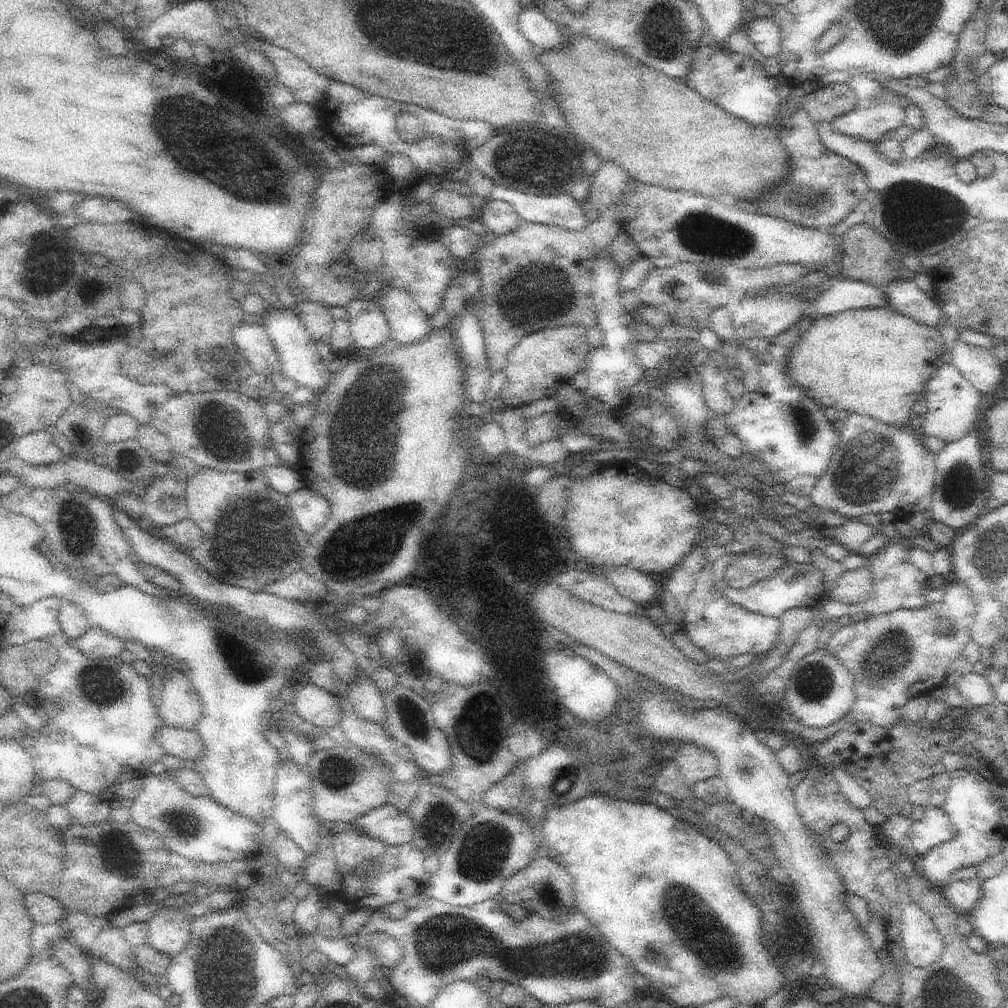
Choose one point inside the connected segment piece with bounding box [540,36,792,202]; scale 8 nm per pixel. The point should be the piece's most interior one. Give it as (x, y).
(660, 131)

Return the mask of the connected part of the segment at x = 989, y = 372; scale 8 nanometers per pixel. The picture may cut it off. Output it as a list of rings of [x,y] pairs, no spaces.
[[[958,340],[958,342],[954,342],[950,352],[952,353],[953,366],[983,396],[988,392],[992,394],[998,388],[1000,376],[1002,376],[1002,370],[1000,370],[1001,365],[990,349],[974,346],[974,344],[967,344],[964,340]]]

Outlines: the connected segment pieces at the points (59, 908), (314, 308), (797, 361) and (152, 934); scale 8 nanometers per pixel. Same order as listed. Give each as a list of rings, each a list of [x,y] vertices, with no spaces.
[[[42,892],[24,896],[26,909],[34,925],[50,925],[67,916],[67,911],[58,899]]]
[[[306,300],[294,310],[316,343],[329,346],[333,334],[335,319],[330,314],[330,307],[323,303]]]
[[[888,307],[850,309],[834,315],[819,316],[812,320],[810,330],[800,338],[800,342],[798,342],[798,344],[794,346],[794,350],[792,350],[792,362],[790,362],[790,366],[788,366],[788,374],[792,376],[792,382],[794,382],[796,386],[800,386],[808,396],[814,398],[816,404],[820,404],[824,409],[830,407],[835,408],[839,412],[844,410],[848,412],[848,414],[857,413],[866,415],[876,418],[882,423],[887,423],[894,427],[902,427],[908,425],[909,417],[912,415],[911,412],[914,410],[916,402],[924,399],[928,382],[932,379],[932,376],[940,370],[940,366],[944,364],[941,360],[941,355],[944,350],[946,350],[946,345],[942,334],[934,327],[921,324],[914,318],[899,314],[897,311],[892,311]]]
[[[170,900],[147,922],[148,944],[174,959],[191,940],[191,919]]]

